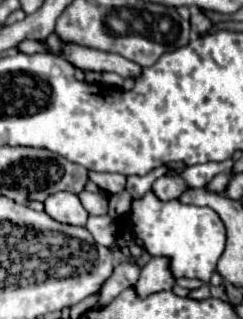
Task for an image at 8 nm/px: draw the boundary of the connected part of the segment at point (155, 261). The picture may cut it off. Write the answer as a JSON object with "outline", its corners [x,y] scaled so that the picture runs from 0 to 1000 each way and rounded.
{"outline":[[[626,806],[593,831],[593,856],[576,862],[560,887],[560,912],[576,931],[609,931],[626,918],[708,906],[716,862],[700,850],[700,812],[691,806]]]}

